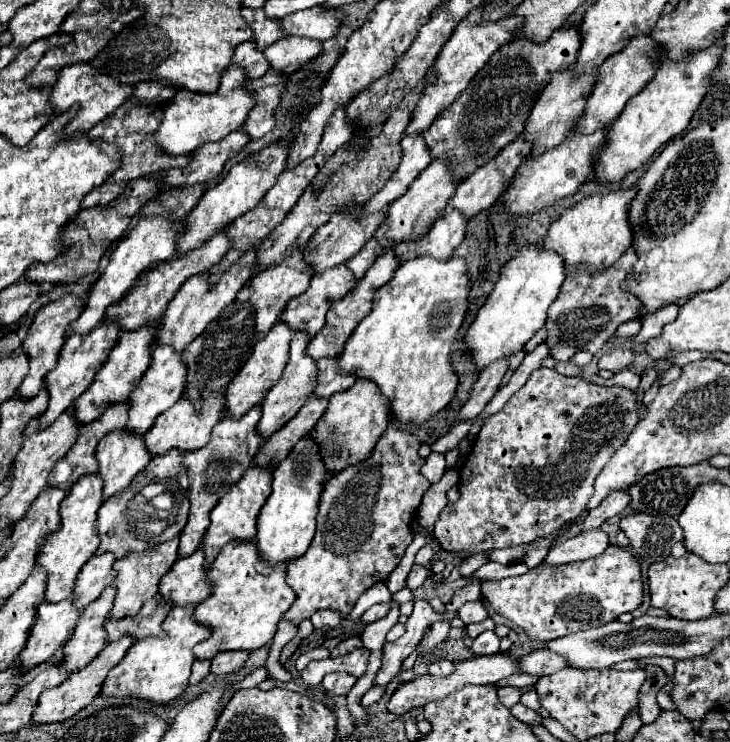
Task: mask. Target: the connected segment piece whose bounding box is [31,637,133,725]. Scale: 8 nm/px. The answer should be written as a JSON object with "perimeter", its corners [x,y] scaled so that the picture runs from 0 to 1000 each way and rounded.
{"perimeter":[[[166,858],[158,867],[147,867],[147,872],[116,902],[97,907],[81,926],[62,929],[62,934],[56,934],[56,939],[53,939],[51,956],[45,958],[42,974],[45,977],[62,977],[62,974],[67,977],[67,974],[78,974],[78,972],[92,972],[92,969],[100,969],[100,964],[105,964],[111,956],[125,950],[125,945],[136,937],[147,907],[171,885],[171,880],[177,877],[179,869],[182,869],[182,861],[177,861],[177,858]]]}

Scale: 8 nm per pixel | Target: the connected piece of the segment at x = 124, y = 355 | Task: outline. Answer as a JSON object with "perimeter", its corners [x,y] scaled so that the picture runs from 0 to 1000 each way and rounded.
{"perimeter":[[[204,438],[204,441],[193,441],[182,449],[163,451],[163,460],[158,462],[155,473],[149,476],[144,492],[133,500],[122,524],[111,535],[105,535],[105,540],[100,543],[100,554],[105,554],[105,567],[111,567],[111,573],[119,573],[119,570],[130,567],[133,562],[138,562],[138,557],[149,546],[171,540],[177,535],[177,530],[188,522],[188,516],[193,513],[196,503],[201,500],[201,495],[207,489],[207,468],[210,468],[212,443],[215,443],[215,438]]]}

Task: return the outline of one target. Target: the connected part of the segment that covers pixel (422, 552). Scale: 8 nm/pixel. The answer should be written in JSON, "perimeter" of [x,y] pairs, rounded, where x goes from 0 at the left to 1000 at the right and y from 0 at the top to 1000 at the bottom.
{"perimeter":[[[590,726],[582,737],[577,737],[574,740],[574,745],[571,745],[571,751],[568,751],[568,756],[574,759],[574,761],[579,761],[579,764],[585,764],[588,759],[590,759],[590,753],[596,751],[596,745],[599,745],[599,740],[601,740],[601,729],[599,726]]]}

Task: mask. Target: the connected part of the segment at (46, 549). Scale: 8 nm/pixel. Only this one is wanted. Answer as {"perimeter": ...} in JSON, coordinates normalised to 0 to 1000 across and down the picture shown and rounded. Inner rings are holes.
{"perimeter":[[[122,640],[105,648],[92,670],[84,675],[84,713],[78,718],[70,718],[56,729],[56,743],[51,748],[48,761],[59,764],[64,772],[64,791],[62,791],[62,810],[78,813],[86,810],[100,799],[100,788],[105,780],[105,772],[111,764],[127,751],[127,745],[136,737],[136,724],[130,716],[133,689],[141,678],[141,648],[136,640]]]}

